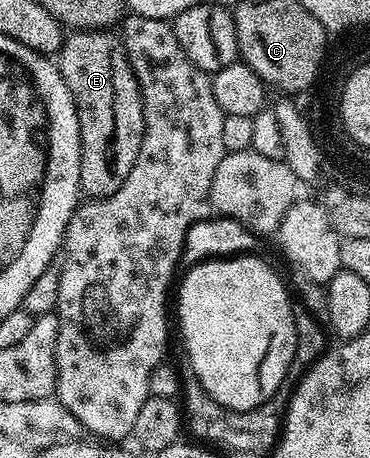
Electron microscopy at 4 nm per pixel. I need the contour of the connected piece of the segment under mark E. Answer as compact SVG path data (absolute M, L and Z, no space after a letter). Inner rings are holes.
M111 29L77 30L69 33L65 37L58 55L60 75L62 76L62 80L66 80L66 88L70 88L70 96L76 105L78 128L80 129L80 193L88 200L108 198L114 192L118 192L118 188L122 188L123 182L126 181L126 176L130 176L130 168L134 168L134 160L138 160L138 148L142 148L142 136L144 135L144 109L142 108L142 100L140 99L138 80L128 63L123 41L117 35L115 38L112 33L113 31Z

